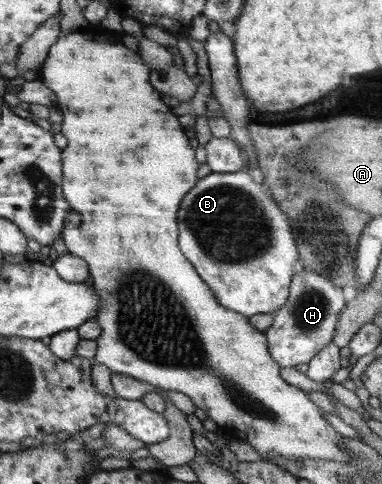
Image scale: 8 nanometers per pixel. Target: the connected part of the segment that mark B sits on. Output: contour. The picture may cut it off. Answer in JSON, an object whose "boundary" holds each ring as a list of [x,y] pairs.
{"boundary":[[[247,170],[233,173],[214,172],[201,178],[196,186],[193,186],[180,201],[180,210],[178,210],[178,238],[177,245],[182,254],[194,265],[194,270],[200,275],[200,279],[210,286],[216,301],[223,308],[233,312],[238,312],[242,316],[250,317],[258,314],[270,314],[274,316],[278,309],[286,304],[286,299],[290,297],[290,282],[294,276],[292,271],[293,264],[299,260],[299,254],[294,240],[293,228],[290,226],[289,218],[281,211],[278,203],[271,197],[270,192],[263,183],[255,182]]]}

